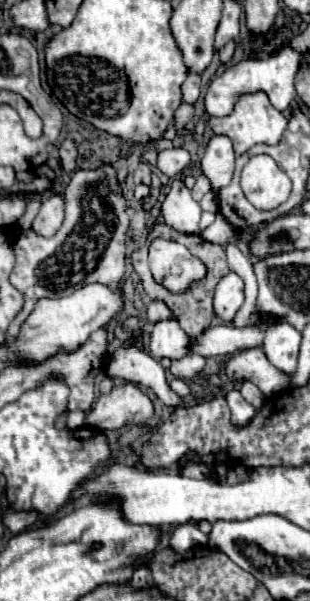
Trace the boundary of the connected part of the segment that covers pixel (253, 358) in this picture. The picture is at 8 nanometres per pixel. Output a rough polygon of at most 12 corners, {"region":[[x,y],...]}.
{"region":[[258,347],[232,357],[226,373],[256,383],[266,397],[288,389],[292,375]]}

